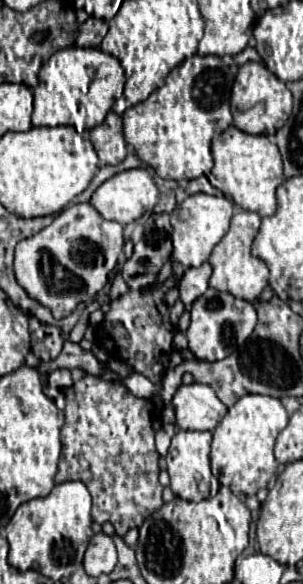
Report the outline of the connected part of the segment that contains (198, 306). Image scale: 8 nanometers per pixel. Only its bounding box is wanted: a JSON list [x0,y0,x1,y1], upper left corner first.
[187,289,257,361]

